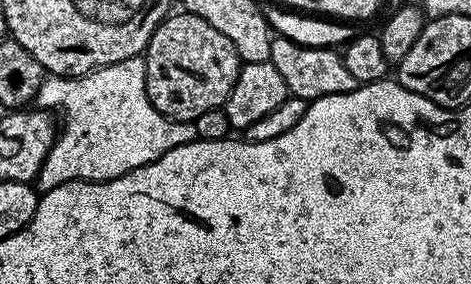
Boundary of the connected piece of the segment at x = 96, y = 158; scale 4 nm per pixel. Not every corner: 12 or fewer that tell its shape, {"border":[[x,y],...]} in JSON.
{"border":[[144,56],[46,76],[62,117],[35,182],[110,181],[198,140],[159,112]]}

